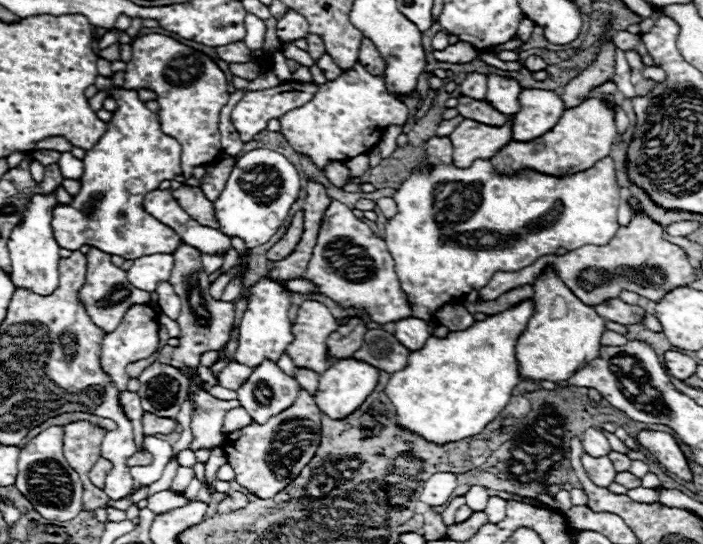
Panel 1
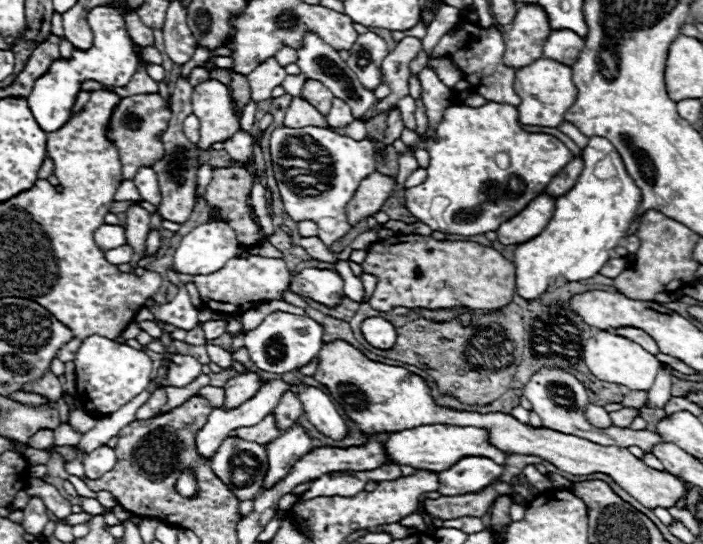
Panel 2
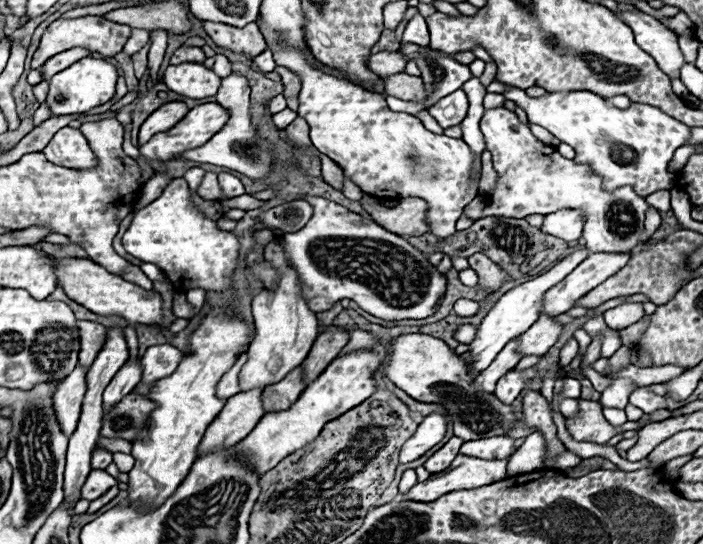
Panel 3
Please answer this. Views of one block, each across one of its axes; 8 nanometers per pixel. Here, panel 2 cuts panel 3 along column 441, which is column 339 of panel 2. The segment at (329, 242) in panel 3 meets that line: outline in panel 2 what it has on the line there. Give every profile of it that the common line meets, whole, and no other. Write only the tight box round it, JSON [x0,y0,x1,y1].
[290,268,344,308]

